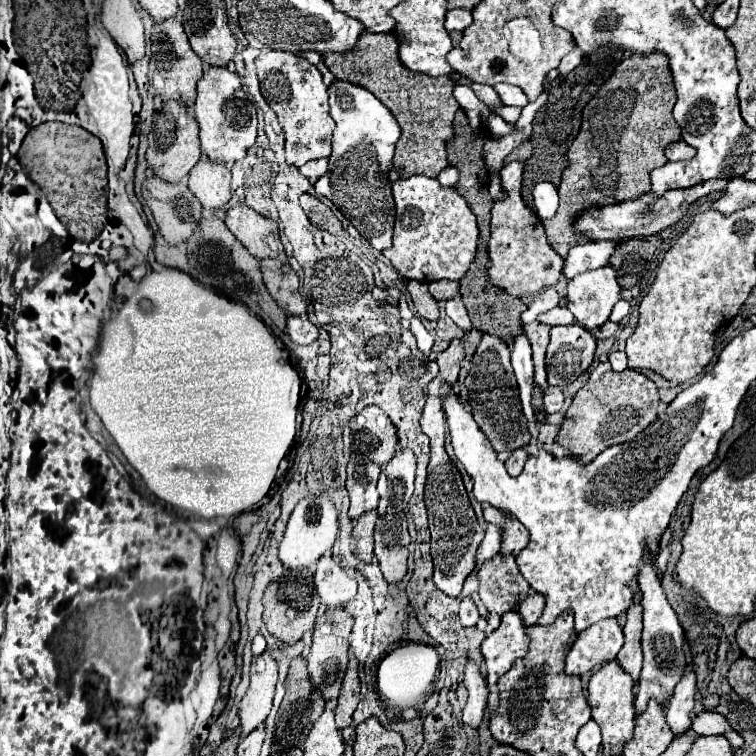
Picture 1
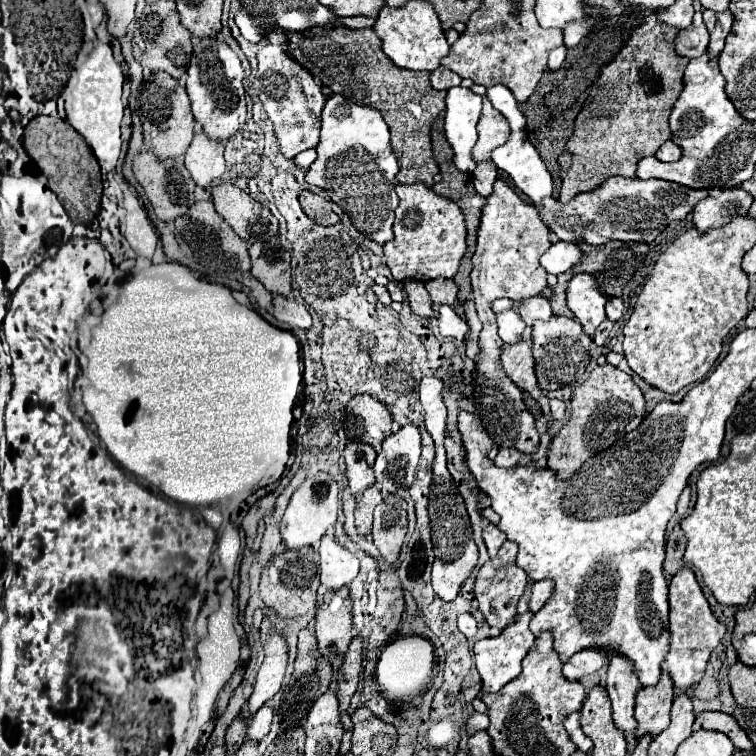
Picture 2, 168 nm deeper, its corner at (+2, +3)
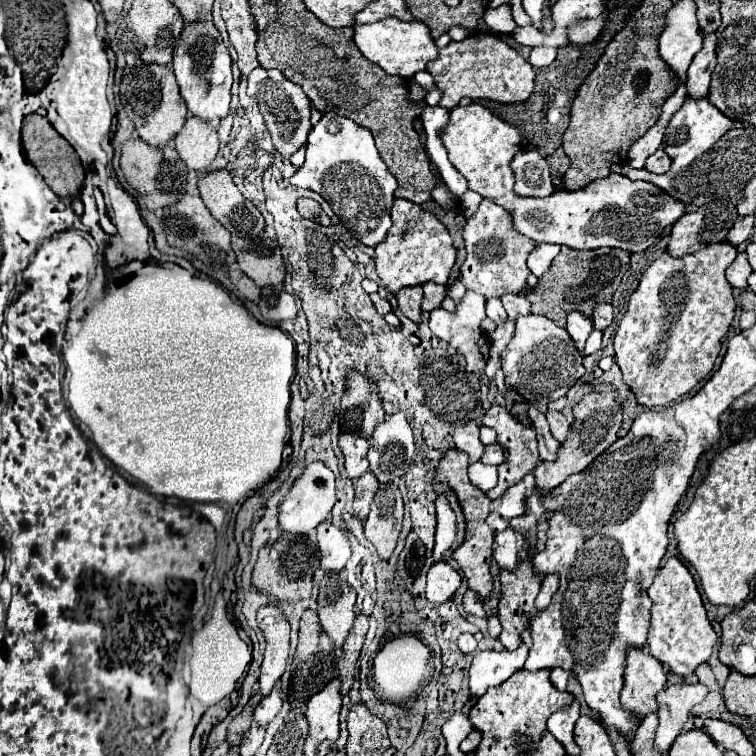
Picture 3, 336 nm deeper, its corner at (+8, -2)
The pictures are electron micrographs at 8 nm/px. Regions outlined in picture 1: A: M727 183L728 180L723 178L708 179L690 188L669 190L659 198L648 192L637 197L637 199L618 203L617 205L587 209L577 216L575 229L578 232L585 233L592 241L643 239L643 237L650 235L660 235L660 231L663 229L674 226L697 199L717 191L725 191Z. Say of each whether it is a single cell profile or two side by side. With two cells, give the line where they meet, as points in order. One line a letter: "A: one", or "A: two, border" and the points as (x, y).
A: one

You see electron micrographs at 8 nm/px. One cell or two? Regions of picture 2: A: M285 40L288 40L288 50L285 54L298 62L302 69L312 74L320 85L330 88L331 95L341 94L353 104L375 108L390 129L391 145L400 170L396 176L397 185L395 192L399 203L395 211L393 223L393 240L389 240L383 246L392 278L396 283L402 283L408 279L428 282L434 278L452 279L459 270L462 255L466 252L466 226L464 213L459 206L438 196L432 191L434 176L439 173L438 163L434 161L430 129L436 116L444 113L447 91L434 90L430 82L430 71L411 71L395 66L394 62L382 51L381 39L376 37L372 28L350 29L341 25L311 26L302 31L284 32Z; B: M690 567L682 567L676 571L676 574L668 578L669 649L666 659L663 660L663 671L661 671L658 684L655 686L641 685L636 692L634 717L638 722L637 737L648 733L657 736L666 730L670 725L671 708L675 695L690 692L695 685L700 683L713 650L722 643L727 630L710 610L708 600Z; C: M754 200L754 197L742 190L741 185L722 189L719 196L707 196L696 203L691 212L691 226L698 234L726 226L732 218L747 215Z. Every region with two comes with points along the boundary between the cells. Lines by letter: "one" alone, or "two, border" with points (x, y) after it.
A: two, border (397, 184), (420, 182), (431, 189)
B: two, border (663, 671), (665, 670), (669, 674), (673, 682), (675, 694)
C: one

